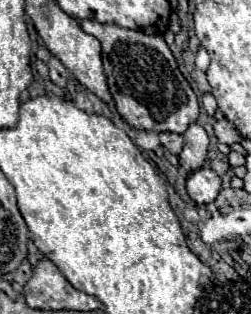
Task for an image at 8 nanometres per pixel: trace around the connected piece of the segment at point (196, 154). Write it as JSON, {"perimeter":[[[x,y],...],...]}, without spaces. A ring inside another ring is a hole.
{"perimeter":[[[192,125],[188,133],[184,133],[184,149],[178,155],[180,165],[188,173],[192,173],[204,165],[206,153],[208,153],[208,135],[200,125]]]}

